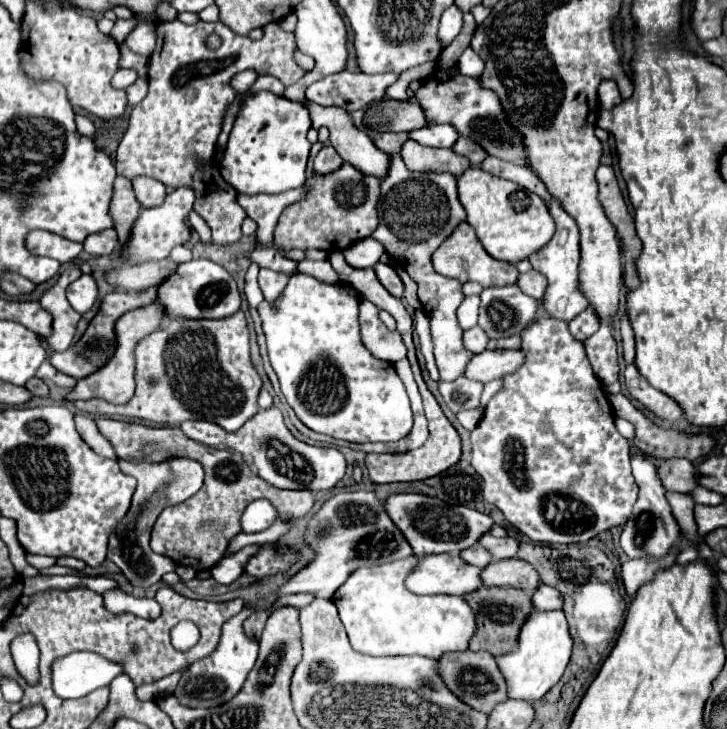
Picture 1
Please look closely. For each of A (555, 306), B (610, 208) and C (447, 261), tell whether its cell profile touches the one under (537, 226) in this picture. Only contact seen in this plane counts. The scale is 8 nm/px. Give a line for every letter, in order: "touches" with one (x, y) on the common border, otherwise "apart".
A: touches (552, 233)
B: apart
C: touches (485, 248)

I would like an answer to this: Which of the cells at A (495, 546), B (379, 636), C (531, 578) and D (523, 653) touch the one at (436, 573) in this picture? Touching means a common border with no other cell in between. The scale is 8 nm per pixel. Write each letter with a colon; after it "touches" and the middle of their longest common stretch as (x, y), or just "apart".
A: apart
B: touches (426, 594)
C: touches (482, 577)
D: apart

